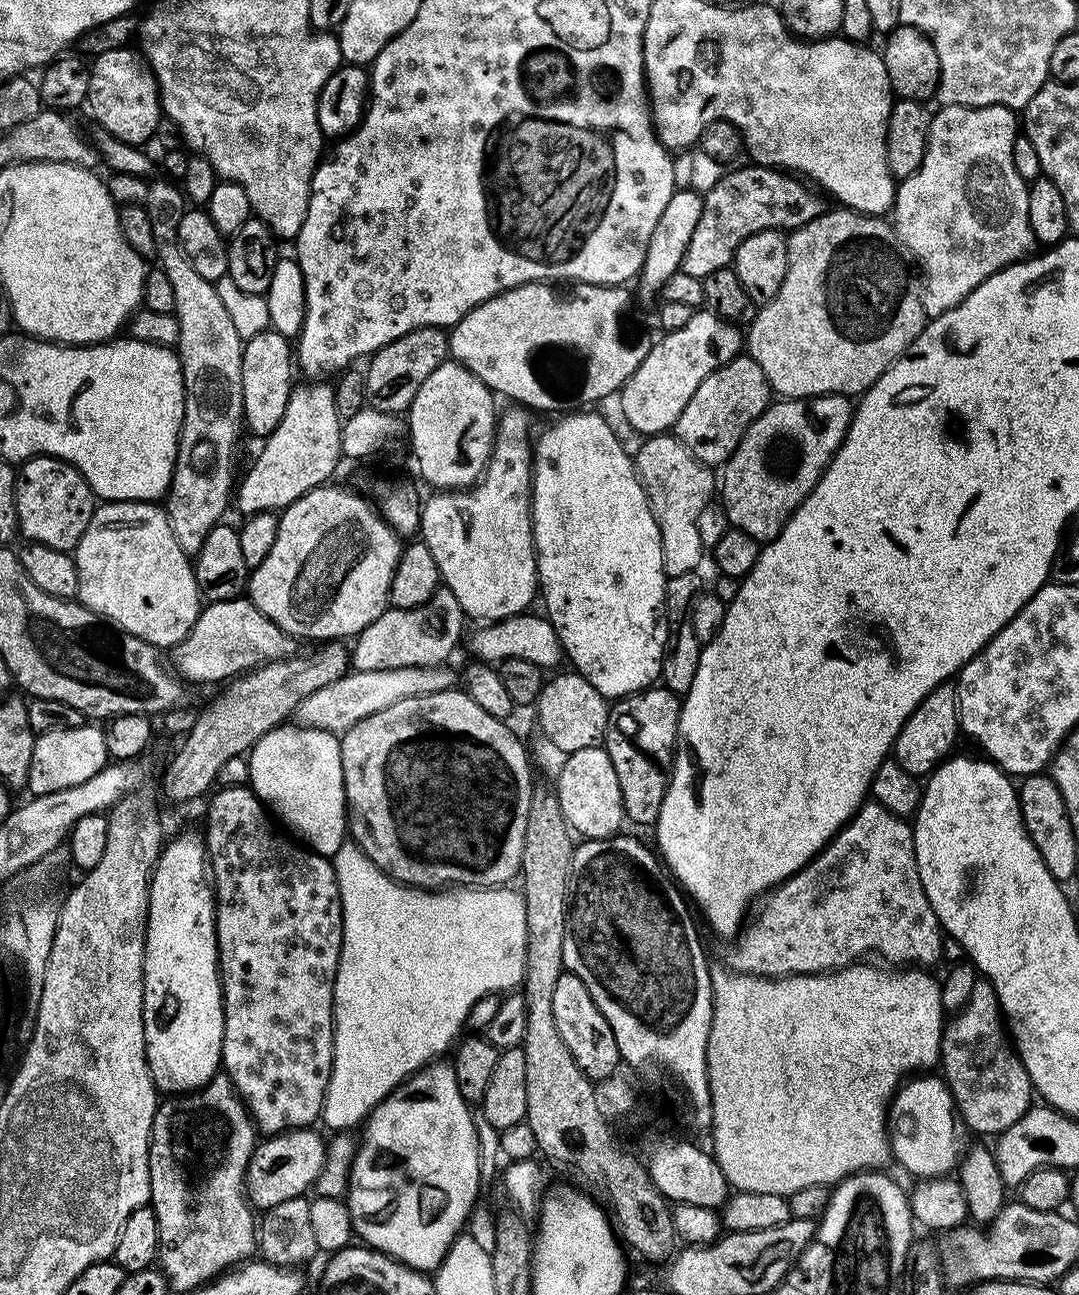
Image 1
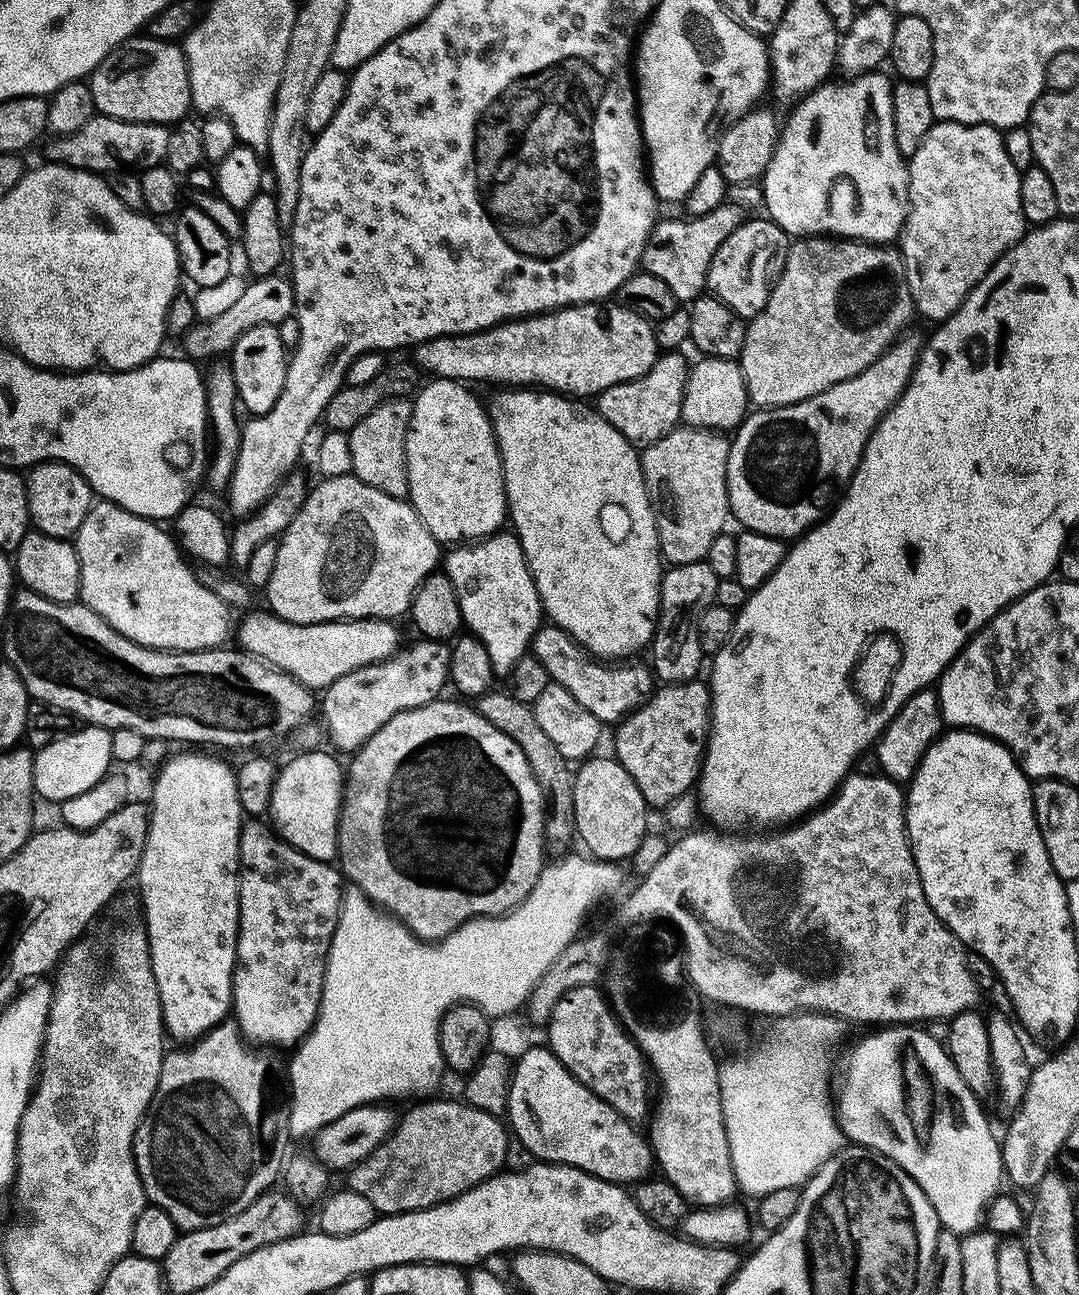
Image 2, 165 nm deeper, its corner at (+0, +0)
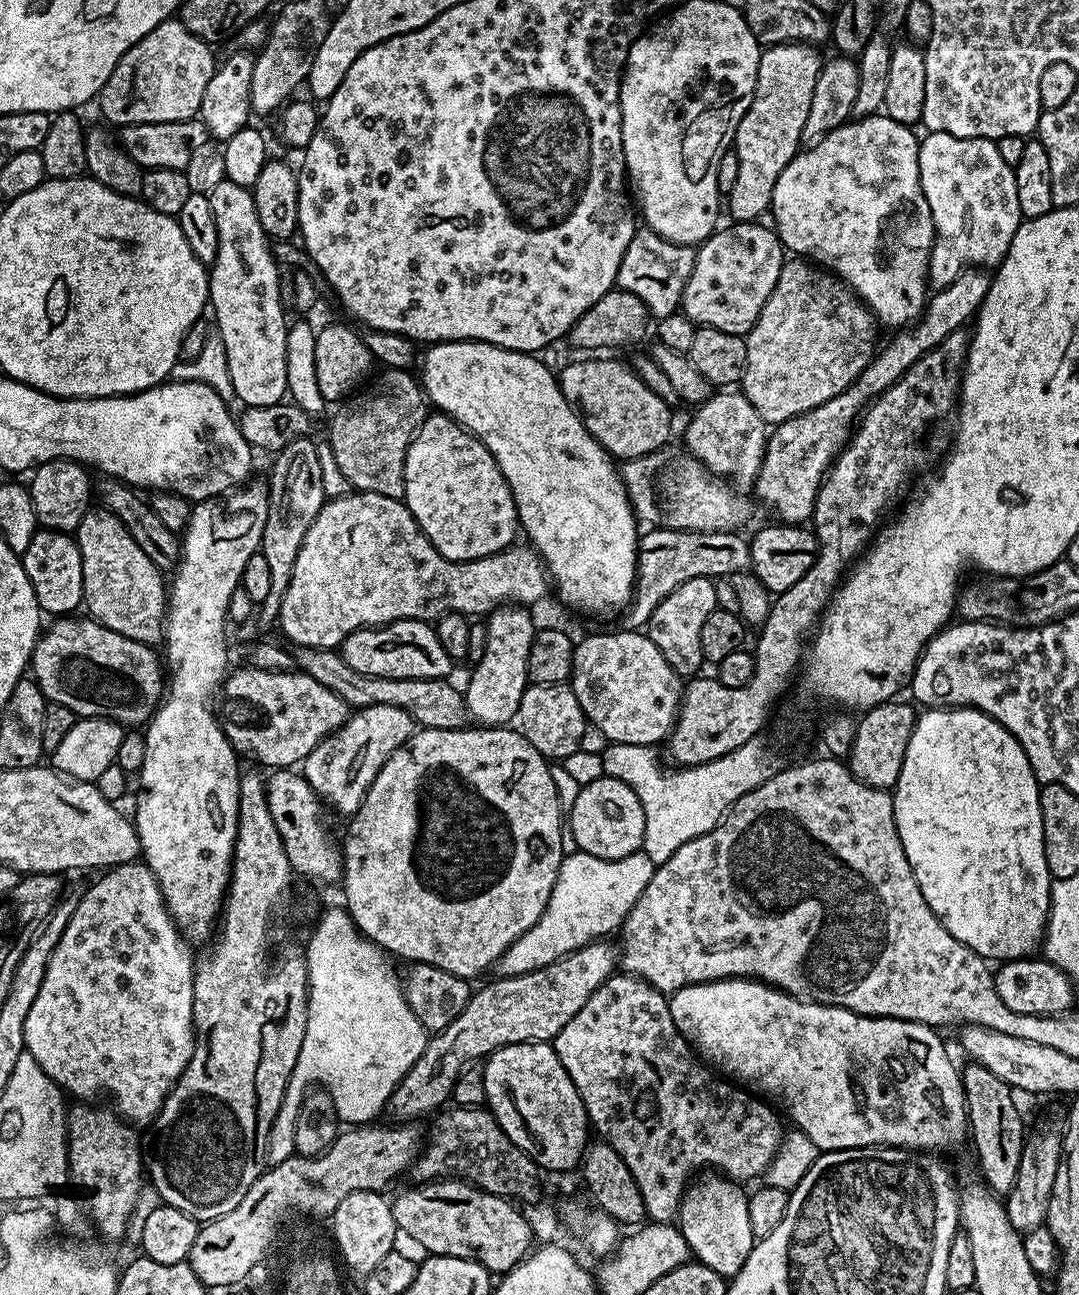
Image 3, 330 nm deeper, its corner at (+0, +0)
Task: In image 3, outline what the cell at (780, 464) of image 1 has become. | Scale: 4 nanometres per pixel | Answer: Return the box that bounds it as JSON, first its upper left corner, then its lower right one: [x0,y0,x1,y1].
[754,268,992,525]

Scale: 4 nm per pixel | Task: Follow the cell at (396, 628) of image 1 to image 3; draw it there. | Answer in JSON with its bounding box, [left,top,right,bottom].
[302,706,417,818]

